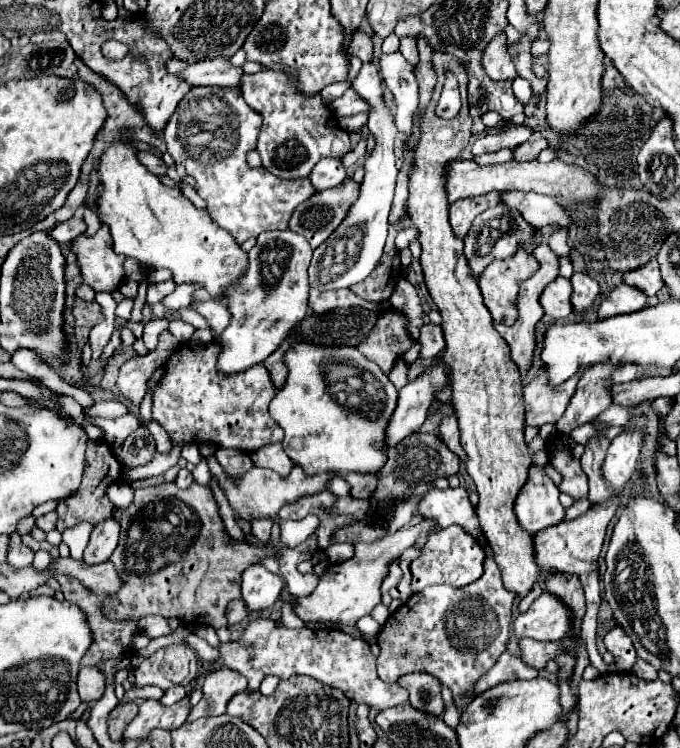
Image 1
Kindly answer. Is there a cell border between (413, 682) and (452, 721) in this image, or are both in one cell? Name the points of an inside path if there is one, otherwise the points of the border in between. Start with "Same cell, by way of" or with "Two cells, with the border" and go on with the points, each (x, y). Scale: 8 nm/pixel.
Two cells, with the border (443, 686), (442, 698), (444, 699), (445, 706), (445, 713), (443, 714), (443, 716)

